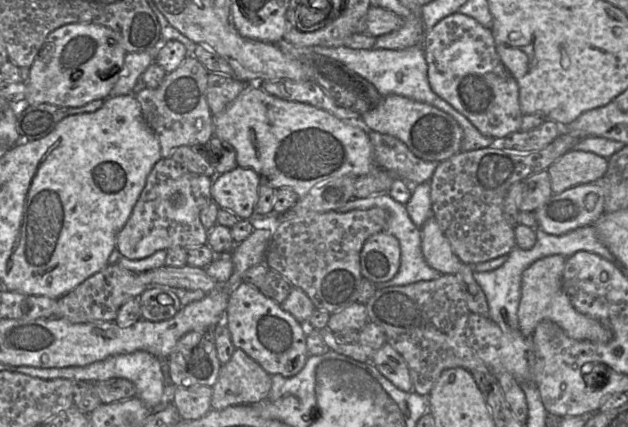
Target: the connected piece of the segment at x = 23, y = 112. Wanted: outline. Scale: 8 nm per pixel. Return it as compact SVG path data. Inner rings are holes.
M97 99L81 107L60 107L52 104L30 105L17 110L17 131L21 141L35 141L50 134L66 117L93 113L106 99Z

